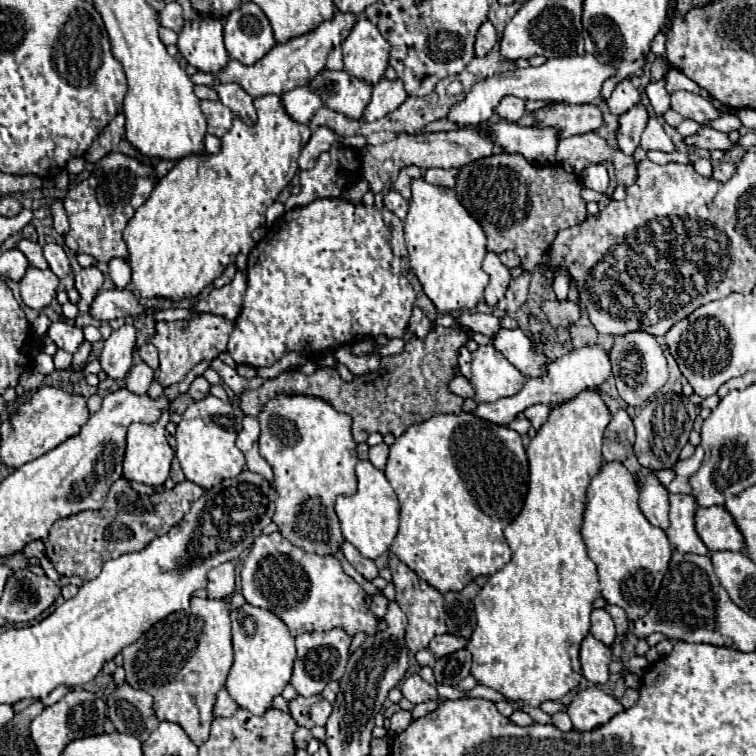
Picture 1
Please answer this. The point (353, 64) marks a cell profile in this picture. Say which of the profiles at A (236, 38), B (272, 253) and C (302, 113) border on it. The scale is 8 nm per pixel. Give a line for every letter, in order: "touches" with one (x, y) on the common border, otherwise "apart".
A: apart
B: apart
C: apart

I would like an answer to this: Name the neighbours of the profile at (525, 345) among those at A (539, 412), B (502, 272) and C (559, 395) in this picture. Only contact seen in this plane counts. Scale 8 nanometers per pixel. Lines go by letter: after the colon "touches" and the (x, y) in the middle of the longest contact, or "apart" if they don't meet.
A: apart
B: apart
C: touches (539, 375)

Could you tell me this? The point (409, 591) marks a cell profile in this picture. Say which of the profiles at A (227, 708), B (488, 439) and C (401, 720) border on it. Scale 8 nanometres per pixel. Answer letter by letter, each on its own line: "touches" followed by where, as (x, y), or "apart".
A: apart
B: touches (415, 572)
C: apart

